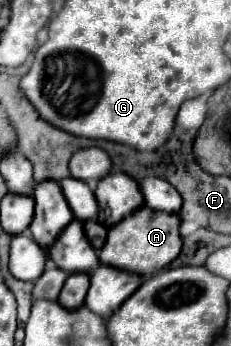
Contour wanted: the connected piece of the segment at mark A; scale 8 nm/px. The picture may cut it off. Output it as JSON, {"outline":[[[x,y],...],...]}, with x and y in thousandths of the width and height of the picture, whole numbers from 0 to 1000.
{"outline":[[[615,598],[468,668],[468,691],[433,720],[433,760],[476,766],[494,777],[563,783],[580,795],[641,801],[771,743],[788,720],[771,656],[779,627],[762,616],[736,621],[701,610],[658,610],[649,598]]]}

